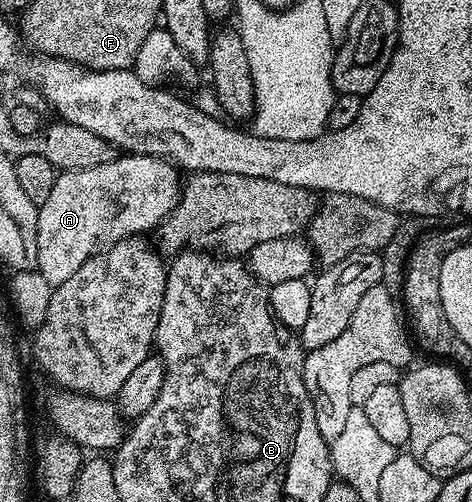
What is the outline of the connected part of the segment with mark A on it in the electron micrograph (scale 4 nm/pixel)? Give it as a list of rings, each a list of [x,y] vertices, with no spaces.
[[[131,154],[117,155],[115,160],[106,162],[102,166],[90,166],[90,170],[78,170],[77,172],[60,172],[57,175],[51,193],[46,197],[46,202],[38,205],[36,213],[36,241],[38,242],[38,262],[35,271],[42,274],[42,278],[46,278],[46,282],[52,285],[58,285],[66,282],[66,278],[70,278],[74,274],[74,270],[82,267],[87,260],[95,256],[97,252],[105,249],[110,244],[117,244],[120,240],[126,239],[128,236],[139,236],[148,234],[148,231],[159,229],[160,225],[168,219],[169,214],[174,210],[174,206],[180,200],[180,190],[182,187],[182,172],[175,164],[171,164],[169,160],[163,160],[157,156],[133,156]]]

